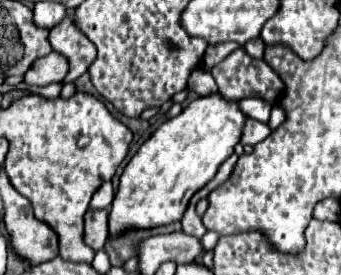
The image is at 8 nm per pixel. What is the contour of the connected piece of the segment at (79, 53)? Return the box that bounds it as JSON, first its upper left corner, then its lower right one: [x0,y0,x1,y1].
[50,16,96,84]

